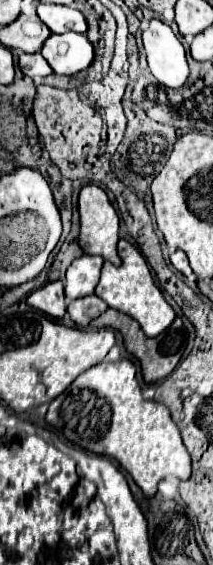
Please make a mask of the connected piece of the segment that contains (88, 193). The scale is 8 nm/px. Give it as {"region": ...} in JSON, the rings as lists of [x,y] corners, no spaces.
{"region":[[[96,184],[84,186],[78,196],[78,212],[82,250],[86,254],[98,254],[112,264],[120,264],[116,252],[120,220],[106,192]]]}

